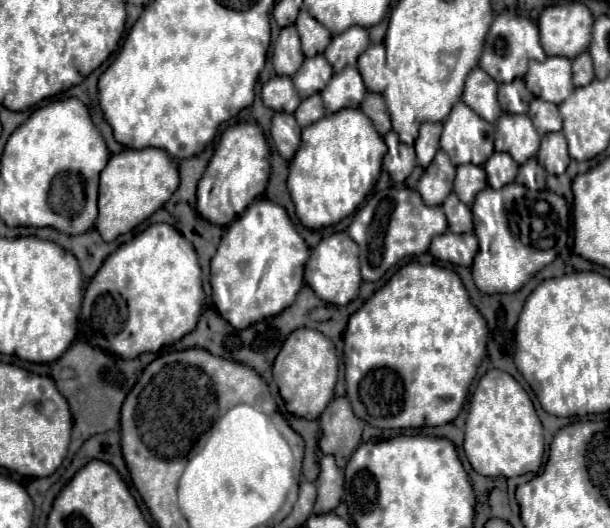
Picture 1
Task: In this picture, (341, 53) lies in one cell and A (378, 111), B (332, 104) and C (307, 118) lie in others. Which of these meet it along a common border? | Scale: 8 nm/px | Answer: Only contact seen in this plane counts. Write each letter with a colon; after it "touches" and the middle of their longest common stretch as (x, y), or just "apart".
A: apart
B: touches (345, 66)
C: apart

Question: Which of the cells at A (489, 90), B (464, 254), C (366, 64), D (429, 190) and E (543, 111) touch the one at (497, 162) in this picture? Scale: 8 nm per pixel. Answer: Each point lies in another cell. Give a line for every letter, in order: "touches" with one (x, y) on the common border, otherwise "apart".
A: apart
B: apart
C: apart
D: apart
E: apart

